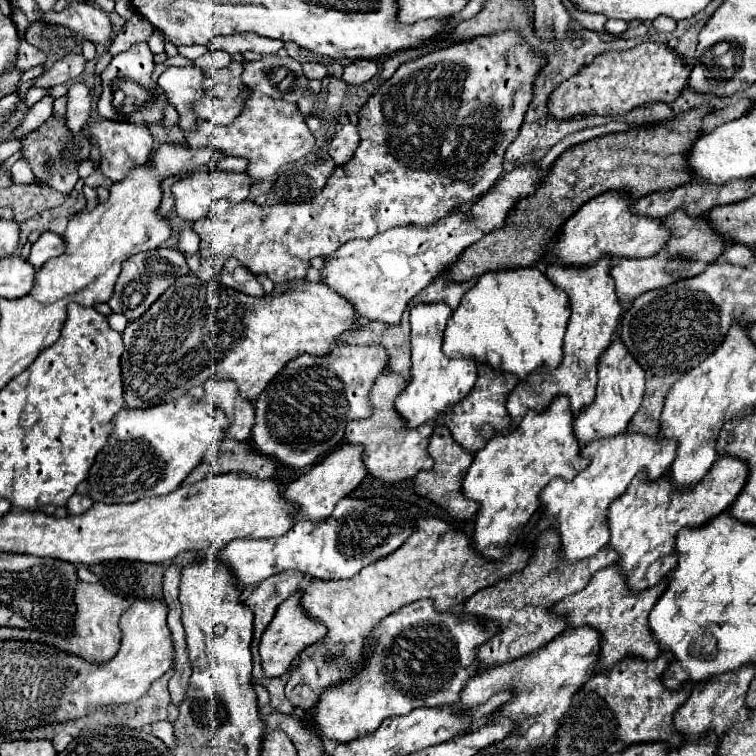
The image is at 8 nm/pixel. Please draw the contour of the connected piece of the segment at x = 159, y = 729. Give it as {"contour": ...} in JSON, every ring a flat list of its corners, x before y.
{"contour":[[159,721,159,723,155,723,155,725,153,725,153,731,155,731,155,735,157,735,165,745,169,745,169,747,173,749,173,729,171,729,171,723,169,723,169,721]]}

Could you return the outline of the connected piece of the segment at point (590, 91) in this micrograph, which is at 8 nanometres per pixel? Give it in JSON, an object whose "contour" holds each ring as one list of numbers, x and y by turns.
{"contour":[[641,43,627,51,607,51,595,57,595,61,587,67,583,67,577,75,563,81,551,95,549,95,549,115,557,121,573,119,577,115,627,115,633,109,647,105,647,103,671,103,679,97,679,93,685,89,689,79,691,65,685,63,681,57,677,57,675,51,667,49,661,43]]}

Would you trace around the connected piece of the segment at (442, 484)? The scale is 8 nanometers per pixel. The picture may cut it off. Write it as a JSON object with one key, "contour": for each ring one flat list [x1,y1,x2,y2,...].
{"contour":[[435,425,431,441,429,441,429,455,433,457,435,465,431,471,421,471,415,477,415,493,433,501,435,505,439,505,455,521,471,519,473,513,477,511,477,505,473,505,471,501,465,501,465,497,461,497,461,483,465,479,465,473,469,471,473,455,465,453,465,449,461,449,453,441,453,437,451,437,449,429,445,429,445,425]]}

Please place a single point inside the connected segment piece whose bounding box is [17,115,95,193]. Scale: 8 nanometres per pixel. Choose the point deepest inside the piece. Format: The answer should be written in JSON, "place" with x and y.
{"place":[51,146]}

